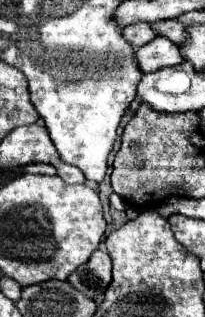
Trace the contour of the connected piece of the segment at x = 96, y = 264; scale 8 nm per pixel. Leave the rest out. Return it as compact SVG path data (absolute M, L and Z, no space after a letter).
M94 251L86 265L80 265L68 281L86 297L100 301L112 279L112 257L106 251Z

